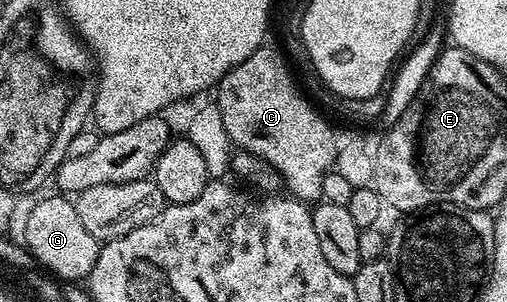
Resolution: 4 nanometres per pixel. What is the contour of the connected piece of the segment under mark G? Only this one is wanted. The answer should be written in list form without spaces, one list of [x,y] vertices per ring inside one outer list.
[[[64,195],[49,196],[41,200],[29,212],[25,220],[24,247],[30,257],[42,264],[46,273],[61,282],[81,282],[95,266],[99,242],[83,226],[77,213],[77,205]]]

